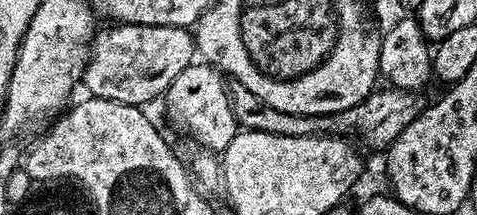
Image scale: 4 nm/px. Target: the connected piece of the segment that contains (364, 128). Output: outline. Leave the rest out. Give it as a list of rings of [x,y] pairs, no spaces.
[[[230,79],[227,84],[231,110],[235,114],[238,125],[247,132],[266,132],[276,136],[339,136],[348,137],[354,132],[369,148],[388,150],[415,122],[415,118],[427,107],[427,100],[421,97],[420,91],[412,88],[395,88],[392,86],[378,87],[369,93],[364,100],[342,112],[332,112],[330,116],[308,116],[307,114],[287,114],[287,110],[275,110],[275,106],[267,106],[263,98],[251,94],[243,82]]]

